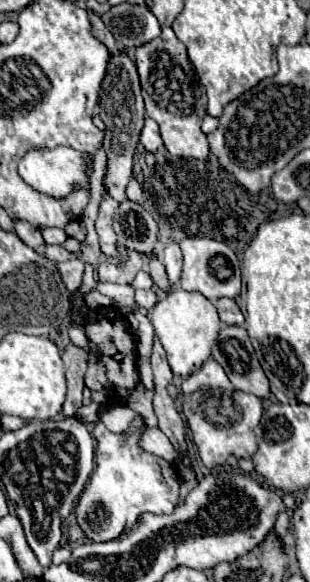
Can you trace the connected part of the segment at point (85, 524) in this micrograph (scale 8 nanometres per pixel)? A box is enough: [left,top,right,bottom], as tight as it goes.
[76,422,178,542]

